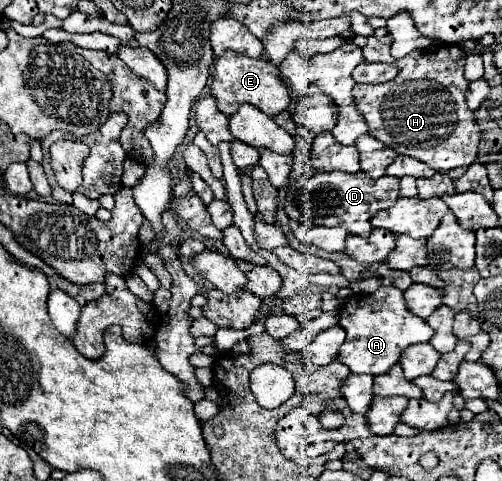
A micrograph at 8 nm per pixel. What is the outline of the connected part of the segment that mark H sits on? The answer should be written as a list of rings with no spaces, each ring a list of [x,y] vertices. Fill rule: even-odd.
[[[392,34],[384,36],[382,40],[370,36],[368,44],[362,48],[364,58],[368,62],[390,62],[398,66],[398,76],[384,84],[356,84],[352,88],[356,110],[366,120],[370,134],[378,138],[382,144],[394,148],[402,156],[412,156],[416,160],[426,162],[430,168],[448,174],[452,180],[460,178],[466,172],[466,166],[470,166],[476,160],[480,142],[480,128],[474,120],[474,112],[466,106],[466,90],[470,86],[470,82],[464,76],[466,52],[456,44],[440,44],[426,50],[418,48],[408,56],[396,60],[390,56],[390,44],[392,44]]]

